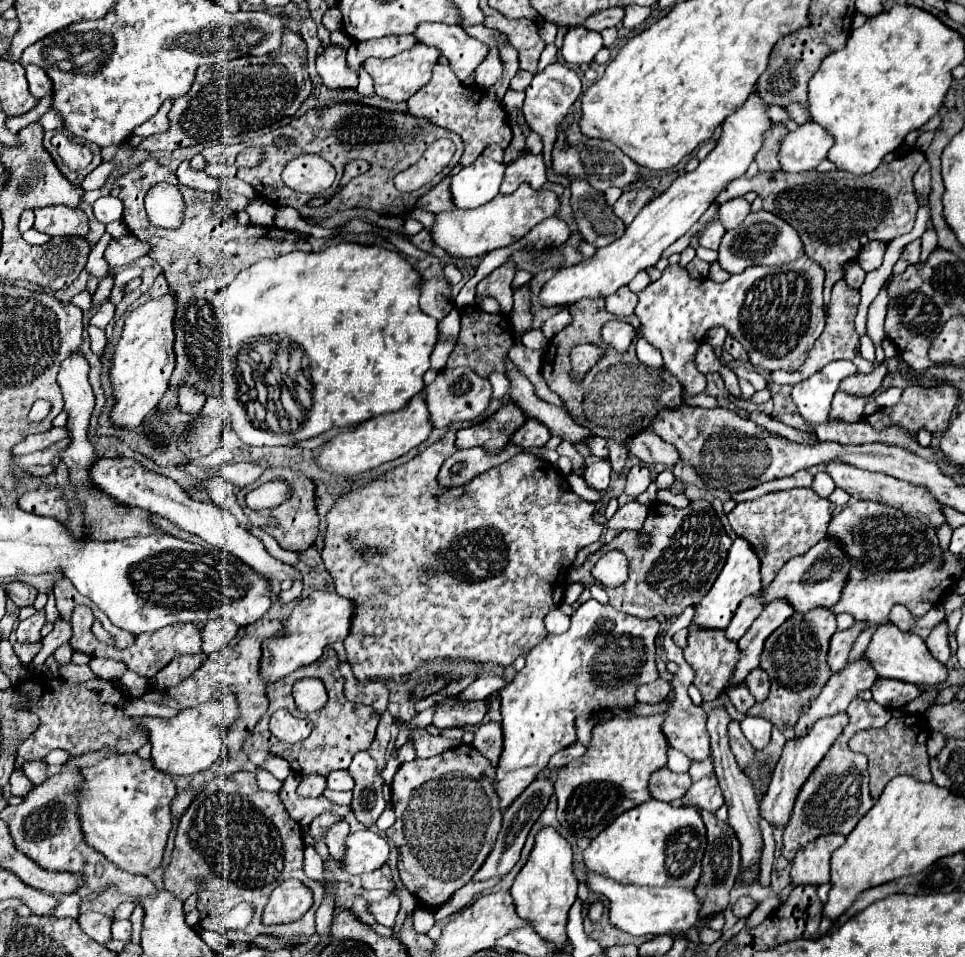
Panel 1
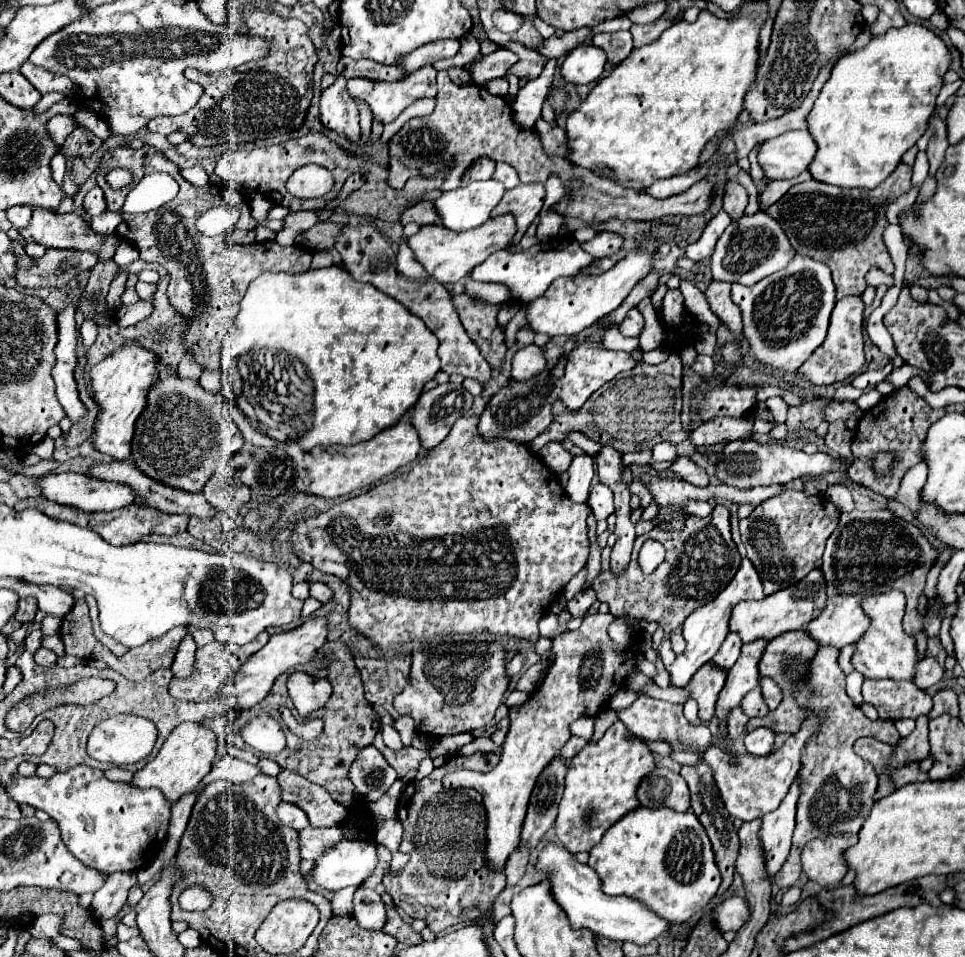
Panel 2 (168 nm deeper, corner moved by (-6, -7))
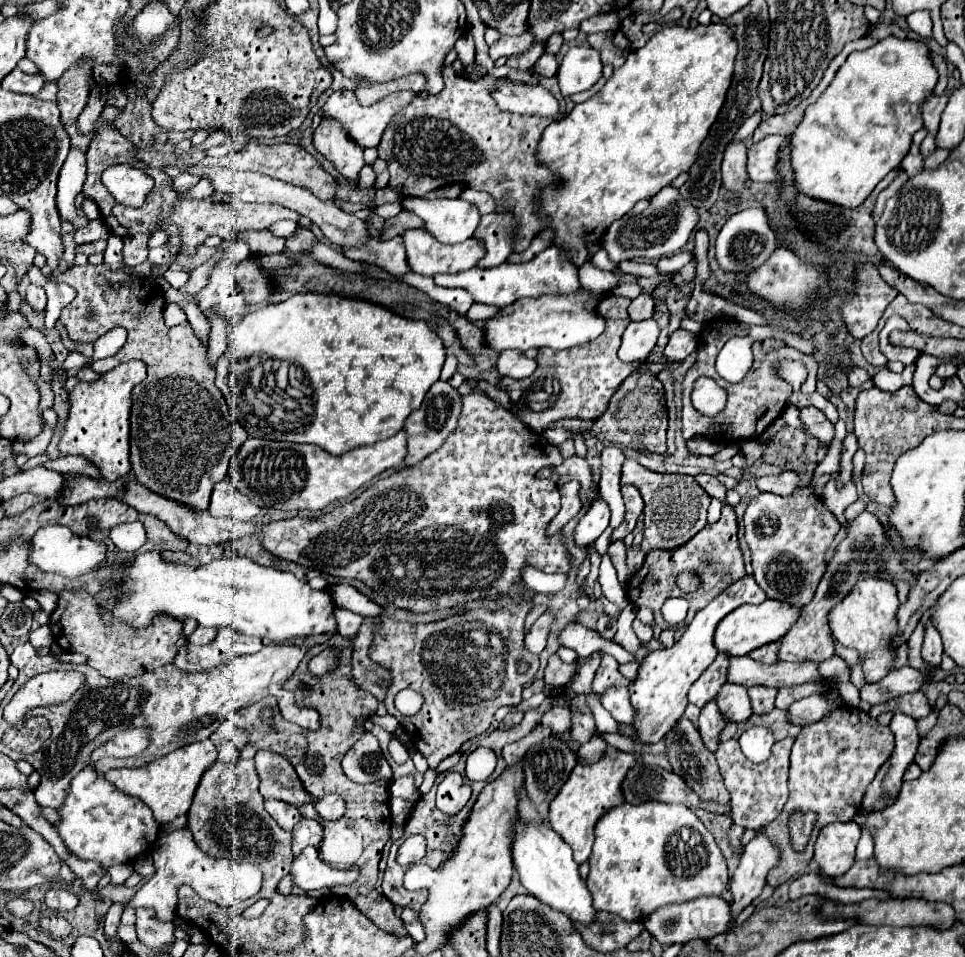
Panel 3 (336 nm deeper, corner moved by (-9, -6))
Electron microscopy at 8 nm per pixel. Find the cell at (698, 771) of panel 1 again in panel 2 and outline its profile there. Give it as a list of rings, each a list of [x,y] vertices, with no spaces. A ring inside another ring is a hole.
[[[672,749],[670,751],[670,759],[676,761],[676,763],[680,763],[680,765],[688,765],[688,763],[696,765],[698,763],[698,755],[690,753],[690,751],[676,751],[676,749]]]

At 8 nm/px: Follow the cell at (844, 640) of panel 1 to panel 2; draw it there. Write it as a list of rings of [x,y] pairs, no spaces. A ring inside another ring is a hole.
[[[820,647],[816,651],[816,657],[812,657],[812,663],[808,667],[808,675],[804,683],[796,683],[792,687],[792,695],[796,701],[800,701],[800,707],[808,709],[808,717],[820,717],[818,729],[810,735],[808,743],[804,745],[802,757],[800,757],[800,799],[796,805],[796,829],[794,829],[794,841],[792,841],[792,851],[778,875],[772,879],[778,887],[788,889],[792,887],[800,873],[800,853],[804,845],[816,837],[824,835],[836,835],[836,833],[858,833],[864,819],[868,817],[874,799],[872,795],[876,793],[878,787],[878,777],[874,767],[860,759],[854,751],[852,745],[860,737],[874,737],[882,743],[896,745],[900,741],[900,735],[894,727],[892,721],[870,721],[860,707],[852,703],[852,699],[846,695],[844,689],[844,673],[838,667],[838,649],[834,647]],[[840,787],[844,787],[850,793],[860,793],[860,797],[840,797]]]

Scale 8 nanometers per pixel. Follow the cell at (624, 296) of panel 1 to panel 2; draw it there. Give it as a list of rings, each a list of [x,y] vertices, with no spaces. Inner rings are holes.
[[[634,307],[632,311],[628,311],[628,317],[624,319],[624,323],[620,325],[620,333],[624,337],[638,337],[644,329],[644,317],[642,313]]]

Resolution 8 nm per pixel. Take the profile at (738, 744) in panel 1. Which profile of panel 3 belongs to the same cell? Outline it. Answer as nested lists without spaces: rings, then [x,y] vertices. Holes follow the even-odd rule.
[[[727,682],[719,694],[717,694],[717,704],[721,714],[729,720],[729,722],[747,722],[747,718],[753,714],[751,710],[751,702],[747,696],[747,690],[743,686],[735,686],[731,682]]]

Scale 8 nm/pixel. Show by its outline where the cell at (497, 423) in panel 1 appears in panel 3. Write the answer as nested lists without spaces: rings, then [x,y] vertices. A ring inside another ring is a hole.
[[[623,296],[601,298],[599,314],[605,316],[607,326],[599,338],[581,346],[573,346],[569,350],[539,348],[537,352],[539,366],[535,374],[523,380],[513,380],[507,376],[501,378],[497,388],[501,390],[505,388],[505,392],[509,394],[511,398],[509,412],[537,434],[545,432],[551,424],[563,418],[579,418],[579,420],[599,418],[599,414],[603,414],[603,410],[607,408],[607,402],[611,394],[617,390],[619,382],[643,364],[643,362],[623,362],[617,356],[621,334],[631,322],[627,308],[629,308],[629,298]]]

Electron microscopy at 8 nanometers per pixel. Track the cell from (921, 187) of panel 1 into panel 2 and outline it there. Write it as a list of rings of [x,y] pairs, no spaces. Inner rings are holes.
[[[930,117],[928,127],[932,127],[934,133],[930,135],[926,153],[928,153],[928,161],[930,161],[930,175],[936,175],[938,167],[940,167],[940,163],[944,159],[944,151],[948,147],[948,141],[946,141],[946,125],[944,125],[944,121],[940,117]]]

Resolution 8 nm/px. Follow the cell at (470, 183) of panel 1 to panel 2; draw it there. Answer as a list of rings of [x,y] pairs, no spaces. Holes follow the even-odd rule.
[[[474,181],[466,187],[442,193],[432,205],[442,219],[442,227],[452,231],[468,231],[488,221],[490,211],[504,195],[504,187],[494,181]]]

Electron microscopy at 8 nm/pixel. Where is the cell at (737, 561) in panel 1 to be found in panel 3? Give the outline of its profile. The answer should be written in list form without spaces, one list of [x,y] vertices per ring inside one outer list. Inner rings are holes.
[[[745,574],[735,584],[731,584],[719,598],[713,598],[711,604],[707,604],[703,610],[699,610],[693,618],[693,622],[685,628],[683,636],[677,640],[673,648],[663,648],[651,652],[639,666],[639,676],[629,688],[631,692],[631,704],[639,712],[639,718],[635,722],[635,728],[639,732],[639,742],[653,744],[659,738],[663,738],[683,716],[687,706],[687,692],[691,684],[705,672],[705,668],[715,660],[717,648],[713,642],[715,628],[721,622],[723,616],[727,616],[731,610],[743,604],[761,604],[765,600],[765,592],[757,586],[755,578],[751,574]]]

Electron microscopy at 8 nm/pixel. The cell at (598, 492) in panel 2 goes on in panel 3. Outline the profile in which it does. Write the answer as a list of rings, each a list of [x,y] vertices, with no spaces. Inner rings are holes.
[[[597,496],[575,530],[575,542],[579,546],[589,546],[591,542],[595,542],[599,534],[609,526],[609,518],[611,518],[609,504],[601,496]]]

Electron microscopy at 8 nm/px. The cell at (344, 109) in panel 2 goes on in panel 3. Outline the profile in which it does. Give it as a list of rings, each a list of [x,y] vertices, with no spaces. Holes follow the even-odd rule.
[[[323,118],[313,134],[315,148],[323,156],[327,156],[339,174],[347,180],[357,182],[359,170],[363,168],[363,146],[359,146],[345,130],[343,124],[335,118]]]

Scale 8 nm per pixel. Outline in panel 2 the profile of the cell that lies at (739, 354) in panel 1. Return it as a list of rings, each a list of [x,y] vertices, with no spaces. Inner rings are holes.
[[[712,281],[712,285],[706,291],[706,299],[710,303],[710,309],[726,323],[726,327],[732,331],[732,335],[736,339],[742,339],[740,307],[734,305],[730,299],[730,283]]]

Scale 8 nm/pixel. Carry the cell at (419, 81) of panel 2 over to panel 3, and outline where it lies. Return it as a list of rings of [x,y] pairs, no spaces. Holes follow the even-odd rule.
[[[341,88],[341,90],[335,90],[329,96],[329,100],[325,102],[323,116],[333,116],[335,120],[343,122],[343,128],[347,132],[351,132],[351,138],[355,138],[355,142],[359,142],[363,148],[371,148],[371,146],[377,146],[381,142],[381,136],[383,136],[385,128],[389,126],[389,122],[393,120],[393,116],[399,110],[403,110],[405,106],[409,106],[415,96],[417,96],[417,92],[413,92],[413,90],[401,90],[401,92],[393,92],[393,94],[385,96],[383,100],[379,100],[379,102],[375,102],[371,106],[363,106],[357,100],[357,96],[355,96],[353,90]]]

